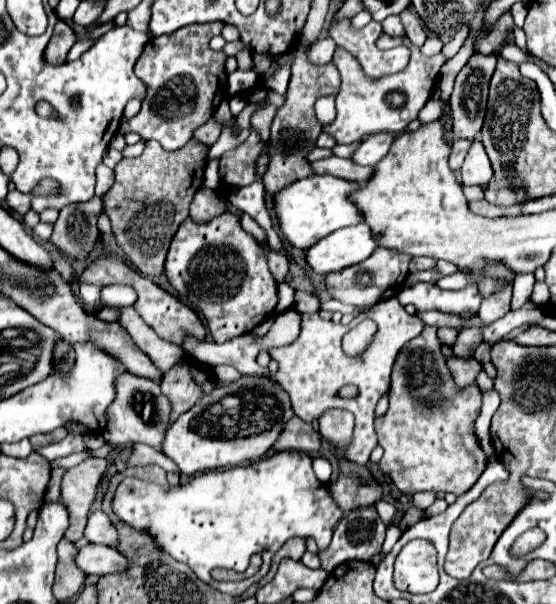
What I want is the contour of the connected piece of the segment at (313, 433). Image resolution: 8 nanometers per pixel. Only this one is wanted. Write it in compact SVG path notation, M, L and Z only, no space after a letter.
M292 417L292 421L284 427L280 439L274 443L274 449L286 451L286 449L296 449L296 451L320 451L320 433L312 427L312 423L304 423L298 417Z

